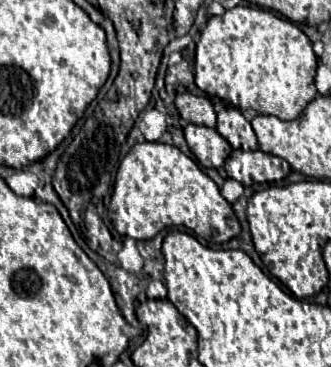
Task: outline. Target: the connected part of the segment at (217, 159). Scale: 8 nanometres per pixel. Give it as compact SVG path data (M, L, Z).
M187 124L183 132L185 132L185 140L187 140L189 148L193 150L195 158L205 168L221 168L227 154L231 154L231 150L233 150L229 146L229 142L215 128Z

